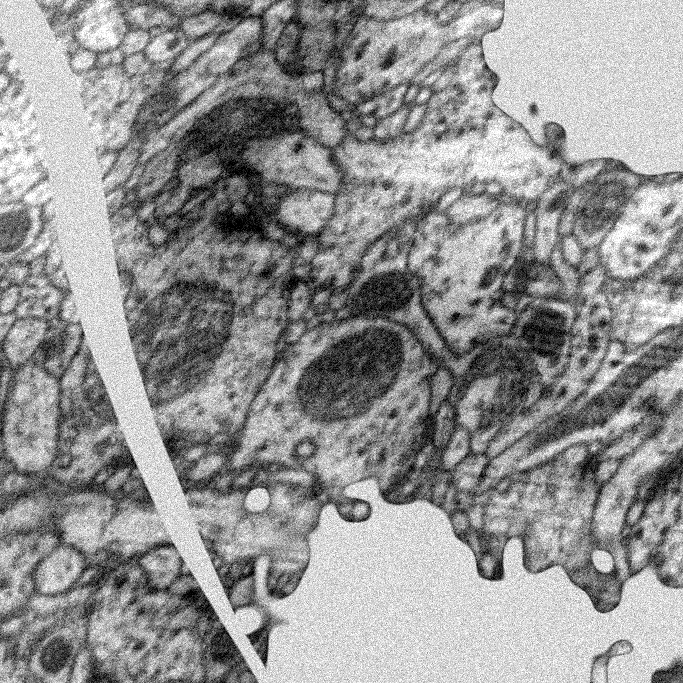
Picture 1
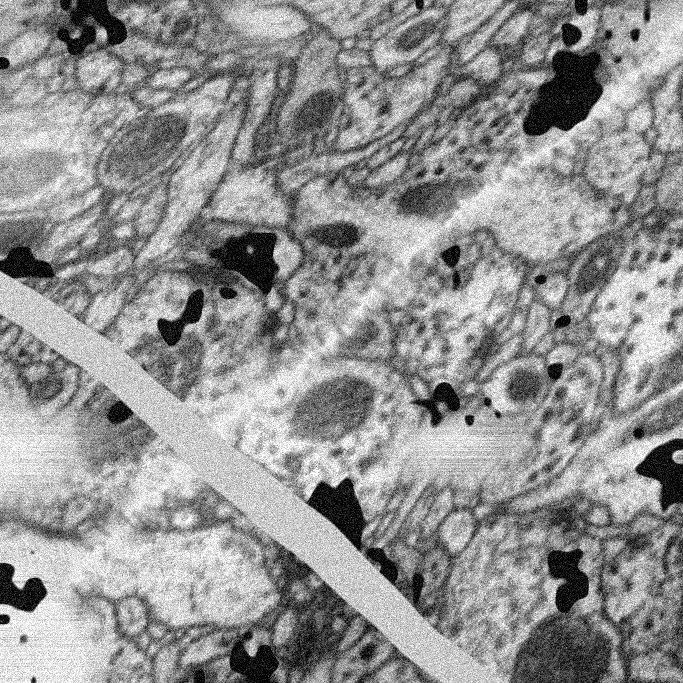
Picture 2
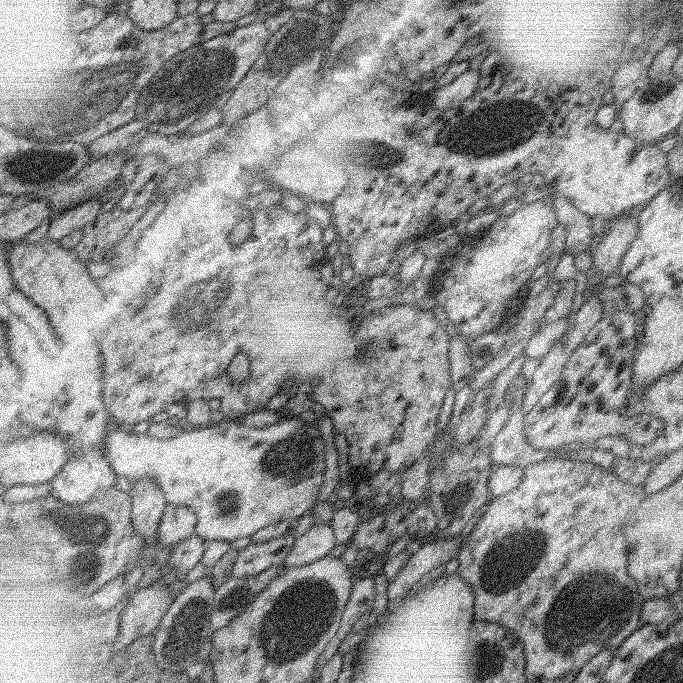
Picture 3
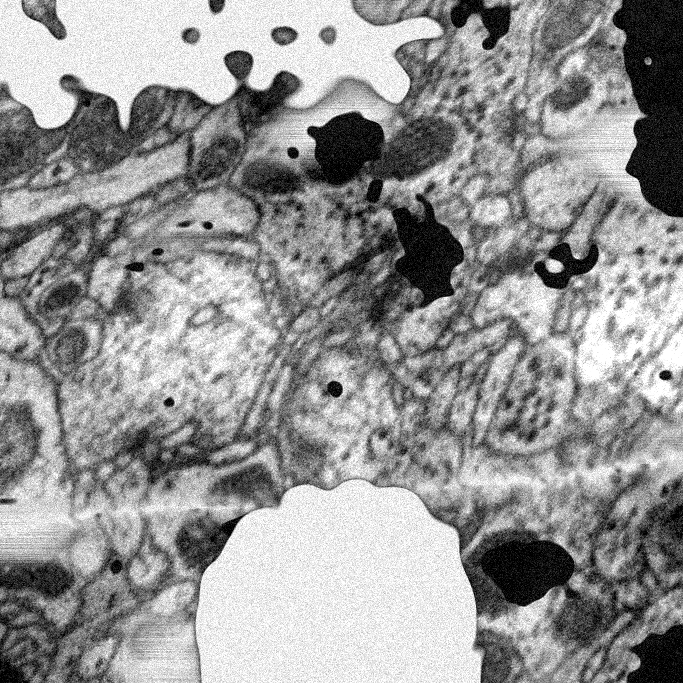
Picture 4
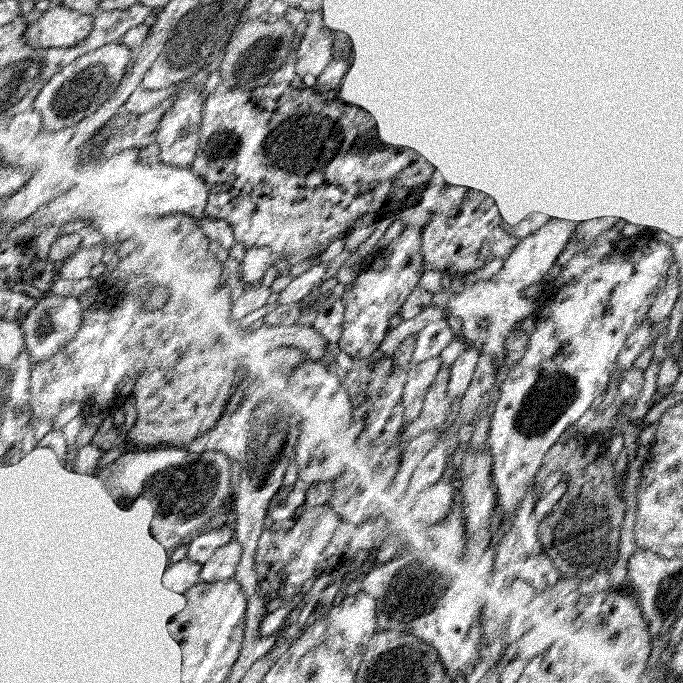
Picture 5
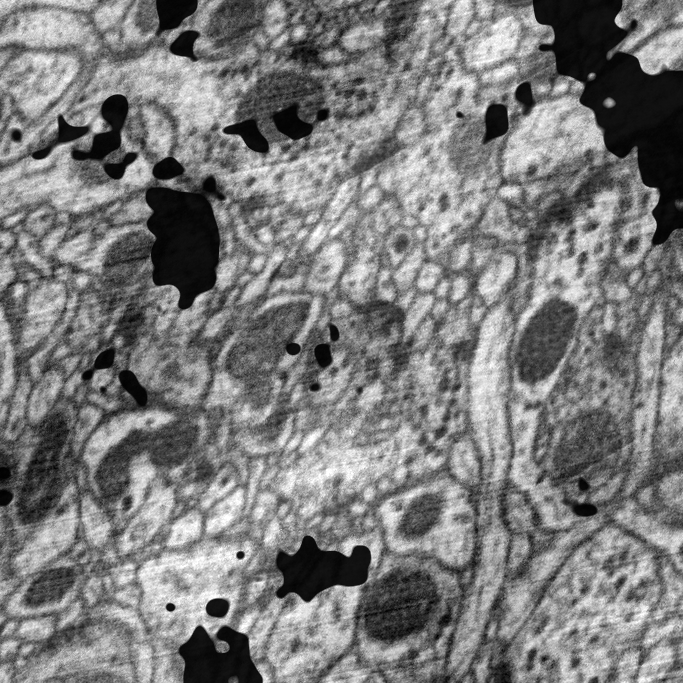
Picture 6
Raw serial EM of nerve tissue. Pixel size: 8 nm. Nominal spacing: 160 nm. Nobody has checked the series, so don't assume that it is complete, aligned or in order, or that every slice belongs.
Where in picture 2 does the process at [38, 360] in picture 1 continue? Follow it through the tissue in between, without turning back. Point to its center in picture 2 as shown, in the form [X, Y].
[55, 392]

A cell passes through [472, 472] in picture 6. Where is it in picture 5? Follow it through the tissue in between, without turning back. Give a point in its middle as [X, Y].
[434, 504]

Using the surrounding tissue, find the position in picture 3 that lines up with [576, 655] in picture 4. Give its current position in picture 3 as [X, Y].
[577, 652]

